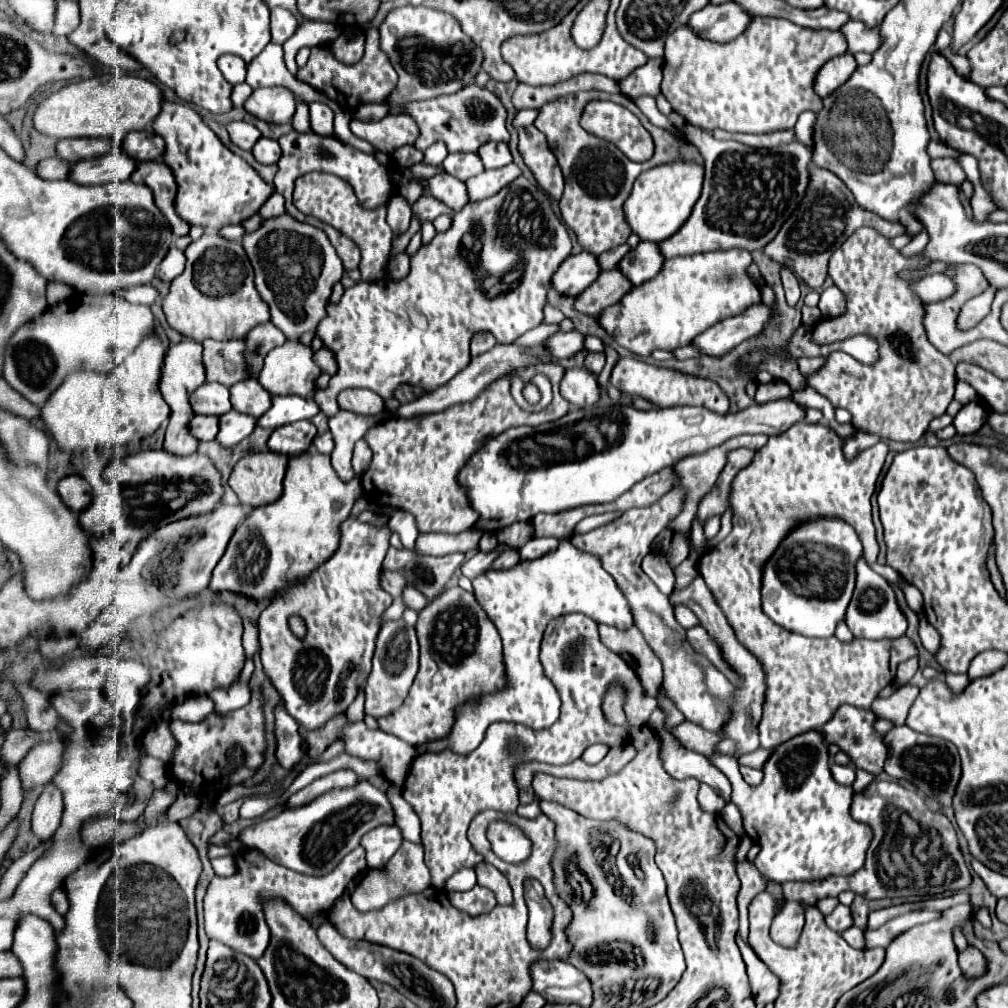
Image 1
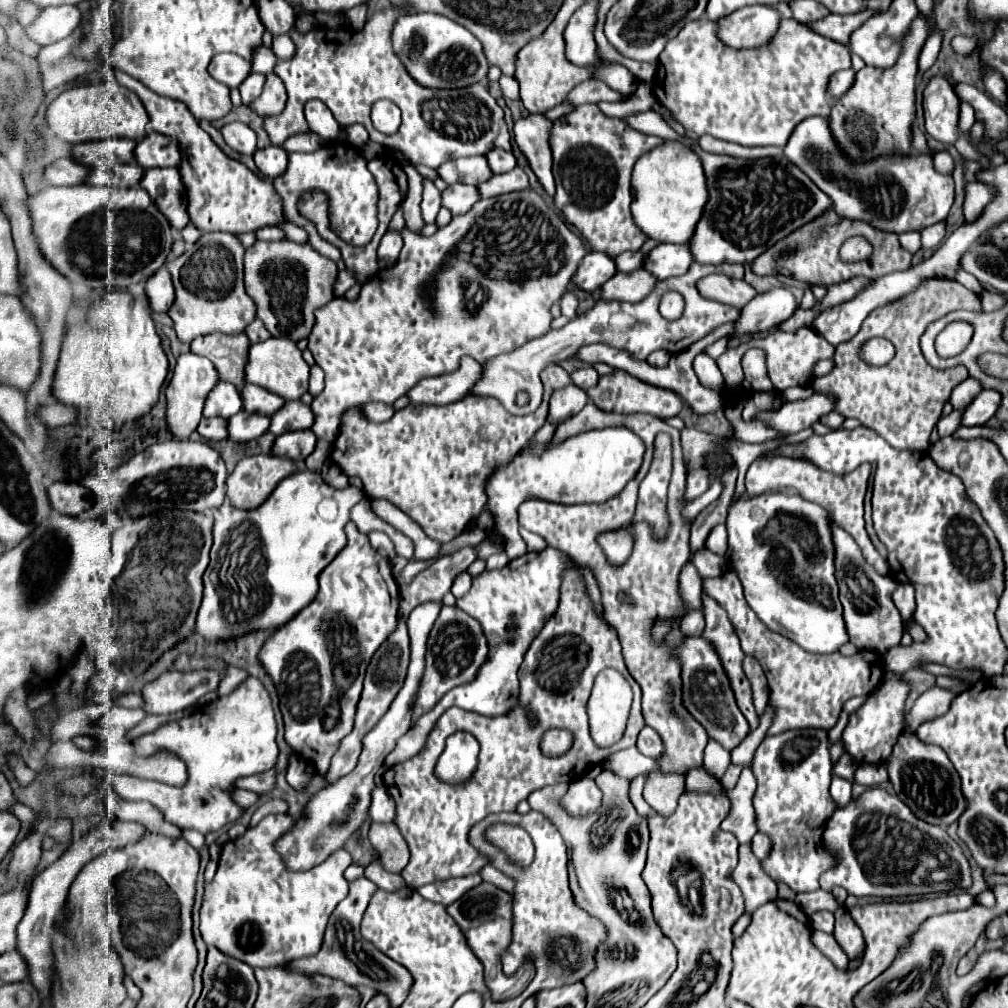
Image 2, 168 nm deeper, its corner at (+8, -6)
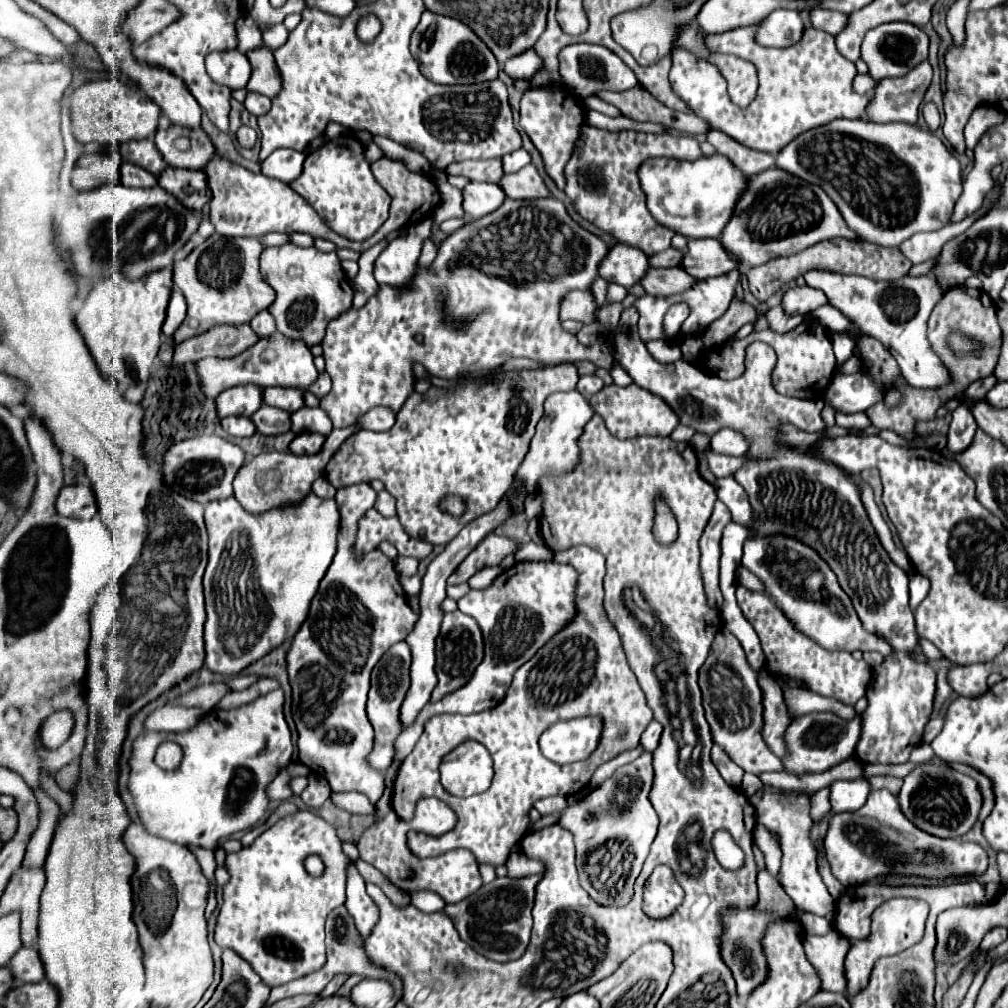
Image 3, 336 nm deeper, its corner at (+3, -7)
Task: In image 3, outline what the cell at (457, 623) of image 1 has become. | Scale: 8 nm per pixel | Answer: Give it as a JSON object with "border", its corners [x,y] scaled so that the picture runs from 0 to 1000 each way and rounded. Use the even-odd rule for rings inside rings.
{"border":[[[455,604],[449,608],[441,608],[439,618],[438,618],[438,628],[434,632],[434,658],[432,658],[432,668],[436,670],[436,678],[430,684],[428,689],[428,697],[439,693],[441,689],[449,688],[451,684],[459,682],[467,670],[471,668],[471,664],[475,662],[475,658],[479,656],[479,630],[477,624],[473,620],[473,616],[461,608],[457,608]]]}

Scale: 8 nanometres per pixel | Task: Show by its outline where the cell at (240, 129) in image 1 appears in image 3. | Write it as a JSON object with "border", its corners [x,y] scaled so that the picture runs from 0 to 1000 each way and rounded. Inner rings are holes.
{"border":[[[237,126],[235,130],[235,142],[241,146],[241,148],[249,148],[255,140],[255,132],[249,128],[249,126]]]}

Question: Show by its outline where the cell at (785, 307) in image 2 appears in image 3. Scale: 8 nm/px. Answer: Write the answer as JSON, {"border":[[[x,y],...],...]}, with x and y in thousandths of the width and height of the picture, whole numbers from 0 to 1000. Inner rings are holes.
{"border":[[[801,283],[781,287],[775,297],[775,305],[779,313],[803,313],[805,309],[809,309],[818,301],[820,301],[820,295],[816,293],[816,289]]]}

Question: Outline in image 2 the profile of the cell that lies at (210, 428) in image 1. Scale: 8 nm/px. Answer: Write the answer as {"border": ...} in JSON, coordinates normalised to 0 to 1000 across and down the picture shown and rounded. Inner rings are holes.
{"border":[[[200,415],[196,421],[196,429],[204,437],[222,437],[226,435],[224,431],[224,417],[222,415]]]}

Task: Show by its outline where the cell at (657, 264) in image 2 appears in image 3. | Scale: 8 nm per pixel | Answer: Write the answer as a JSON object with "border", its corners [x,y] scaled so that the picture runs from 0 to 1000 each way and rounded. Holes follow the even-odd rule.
{"border":[[[684,237],[676,267],[689,277],[703,277],[731,267],[731,261],[719,251],[711,237]]]}

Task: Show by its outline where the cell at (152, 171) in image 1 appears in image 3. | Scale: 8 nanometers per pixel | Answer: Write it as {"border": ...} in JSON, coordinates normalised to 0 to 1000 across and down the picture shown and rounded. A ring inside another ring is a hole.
{"border":[[[166,166],[156,176],[156,184],[174,193],[174,197],[178,197],[178,201],[182,201],[182,205],[189,209],[199,209],[209,197],[209,189],[201,170]]]}

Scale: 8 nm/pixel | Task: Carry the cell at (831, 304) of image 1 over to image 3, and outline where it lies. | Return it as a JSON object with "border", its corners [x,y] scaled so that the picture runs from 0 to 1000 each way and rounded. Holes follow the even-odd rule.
{"border":[[[844,328],[826,330],[826,332],[824,332],[824,340],[826,340],[828,354],[830,354],[830,364],[832,364],[836,358],[840,358],[840,356],[846,352],[846,344],[848,344],[846,332],[844,332]]]}

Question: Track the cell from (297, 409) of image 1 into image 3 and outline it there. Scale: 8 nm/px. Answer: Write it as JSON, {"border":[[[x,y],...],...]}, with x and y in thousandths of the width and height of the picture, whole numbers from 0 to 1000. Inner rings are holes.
{"border":[[[299,404],[297,408],[289,410],[289,428],[301,430],[301,428],[313,428],[318,432],[328,430],[328,416],[324,416],[324,410],[320,406],[309,406]]]}

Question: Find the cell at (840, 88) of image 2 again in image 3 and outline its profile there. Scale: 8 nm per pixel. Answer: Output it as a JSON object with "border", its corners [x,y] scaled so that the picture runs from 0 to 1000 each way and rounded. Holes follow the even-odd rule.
{"border":[[[850,74],[850,76],[846,78],[846,90],[852,92],[852,94],[862,92],[866,86],[868,86],[868,80],[864,78],[864,74]]]}

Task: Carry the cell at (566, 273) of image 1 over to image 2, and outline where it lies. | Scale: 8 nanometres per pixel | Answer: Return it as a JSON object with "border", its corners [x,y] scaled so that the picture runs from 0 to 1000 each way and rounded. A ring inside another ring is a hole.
{"border":[[[583,250],[581,256],[577,258],[569,278],[579,288],[589,290],[599,280],[603,280],[611,270],[613,268],[611,268],[611,260],[609,260],[607,254],[597,252],[597,250]]]}

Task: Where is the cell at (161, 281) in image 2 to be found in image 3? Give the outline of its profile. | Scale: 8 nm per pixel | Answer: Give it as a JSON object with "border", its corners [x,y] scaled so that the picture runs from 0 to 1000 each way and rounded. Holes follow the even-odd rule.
{"border":[[[172,285],[170,287],[170,297],[168,297],[168,305],[166,305],[166,314],[164,314],[164,320],[162,320],[162,332],[172,332],[174,324],[178,324],[178,320],[184,316],[184,297],[182,297],[182,291]]]}

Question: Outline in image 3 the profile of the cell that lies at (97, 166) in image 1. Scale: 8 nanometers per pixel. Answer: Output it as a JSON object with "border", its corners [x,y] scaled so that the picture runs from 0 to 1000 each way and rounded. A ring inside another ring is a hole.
{"border":[[[122,162],[120,164],[120,182],[124,186],[154,186],[156,176],[138,164]]]}

